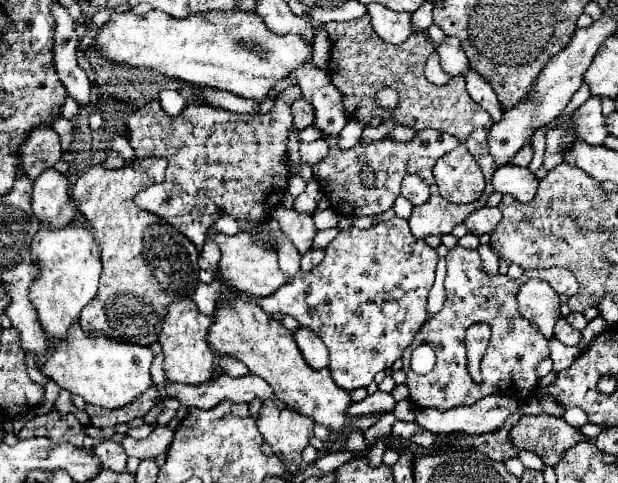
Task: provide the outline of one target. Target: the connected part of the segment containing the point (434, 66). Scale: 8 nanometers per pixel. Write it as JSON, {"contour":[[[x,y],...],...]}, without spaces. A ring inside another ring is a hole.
{"contour":[[[432,52],[428,62],[426,62],[426,78],[432,82],[432,84],[446,84],[450,80],[448,74],[442,72],[440,68],[440,62],[438,62],[438,52]]]}

